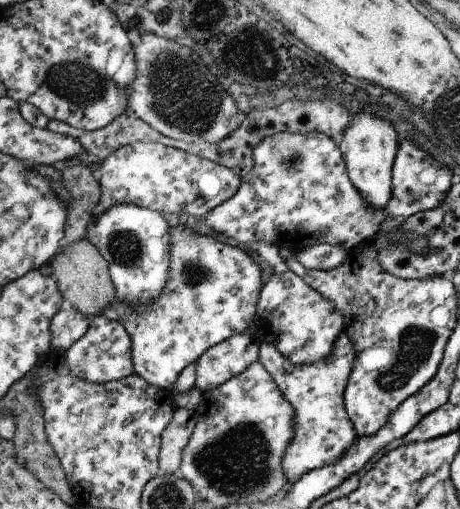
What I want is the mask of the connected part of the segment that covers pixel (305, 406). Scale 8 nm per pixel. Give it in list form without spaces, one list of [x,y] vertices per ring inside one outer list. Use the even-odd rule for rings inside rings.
[[[345,330],[338,336],[332,356],[305,365],[294,364],[270,343],[260,345],[258,360],[266,362],[266,370],[270,370],[277,385],[282,386],[281,393],[286,394],[293,409],[298,410],[298,438],[294,438],[294,446],[286,451],[282,462],[283,472],[288,476],[287,490],[311,470],[340,462],[345,452],[356,442],[355,426],[345,409],[344,397],[356,358],[357,348]]]

